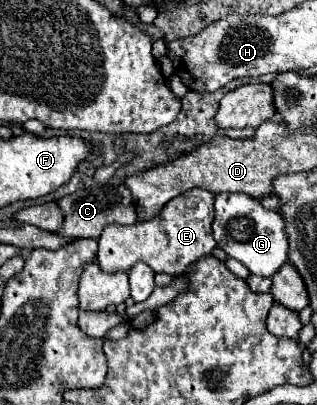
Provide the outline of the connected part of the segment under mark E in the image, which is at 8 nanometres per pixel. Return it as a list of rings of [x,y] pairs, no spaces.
[[[192,188],[178,198],[172,198],[154,220],[136,222],[132,226],[106,226],[98,240],[98,266],[104,272],[126,272],[136,262],[148,264],[154,272],[170,276],[182,274],[190,264],[208,256],[216,246],[212,238],[214,194]]]

